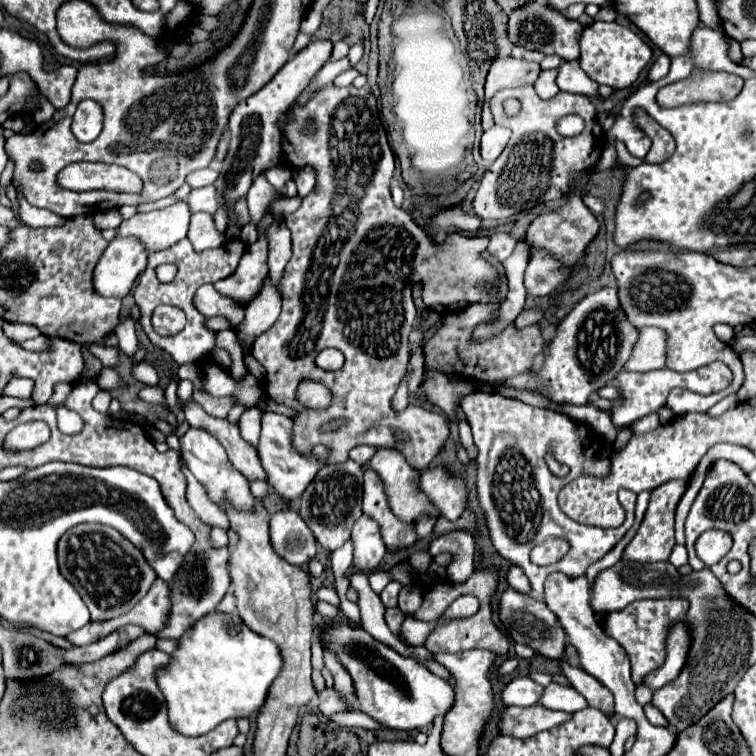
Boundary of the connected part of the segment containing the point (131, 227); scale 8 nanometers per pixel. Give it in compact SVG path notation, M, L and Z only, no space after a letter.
M176 202L162 210L136 214L120 224L118 236L136 236L150 252L170 248L186 238L190 210L186 202Z

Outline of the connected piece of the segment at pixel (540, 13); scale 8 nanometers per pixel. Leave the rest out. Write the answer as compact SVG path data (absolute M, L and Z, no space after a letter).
M532 2L532 4L516 10L508 20L508 34L510 34L510 40L514 44L518 44L518 40L520 40L520 44L528 50L540 50L544 54L556 54L566 62L578 60L578 56L580 56L580 50L578 50L580 32L582 32L580 22L568 22L562 12L550 10L548 6L542 6L538 2Z

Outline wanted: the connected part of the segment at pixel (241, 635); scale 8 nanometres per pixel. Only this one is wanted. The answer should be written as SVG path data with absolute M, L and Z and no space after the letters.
M210 612L180 636L170 662L156 670L156 684L166 698L172 728L182 736L200 736L222 720L258 712L280 668L280 650L272 640L246 628L238 614Z

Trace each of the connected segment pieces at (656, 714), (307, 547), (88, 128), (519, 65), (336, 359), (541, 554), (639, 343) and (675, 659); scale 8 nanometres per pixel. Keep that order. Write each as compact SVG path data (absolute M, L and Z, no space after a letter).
M646 704L646 706L644 706L644 712L646 712L646 718L648 718L652 724L656 724L656 726L668 726L668 722L664 720L662 712L660 712L656 706Z
M280 510L270 518L270 542L280 558L304 568L316 556L316 540L294 510Z
M84 100L82 104L78 104L72 126L76 140L92 142L98 138L100 130L102 130L102 108L94 100Z
M506 56L500 60L494 60L488 76L486 76L486 86L484 86L484 108L482 108L482 130L488 130L494 126L488 102L500 88L516 88L524 84L534 84L534 80L540 74L540 66L536 62L528 62L524 58L514 58Z
M322 350L316 358L316 364L324 370L338 370L344 364L344 354L340 350Z
M558 538L546 540L544 544L540 544L532 550L532 560L540 566L550 565L562 558L569 549L569 544L566 544L564 540L558 540Z
M656 327L639 329L638 340L634 344L632 356L628 358L626 370L647 372L664 368L666 358L666 334Z
M684 622L672 626L666 639L664 666L648 674L643 684L654 691L674 680L686 663L689 648L690 634L688 629L684 628Z

